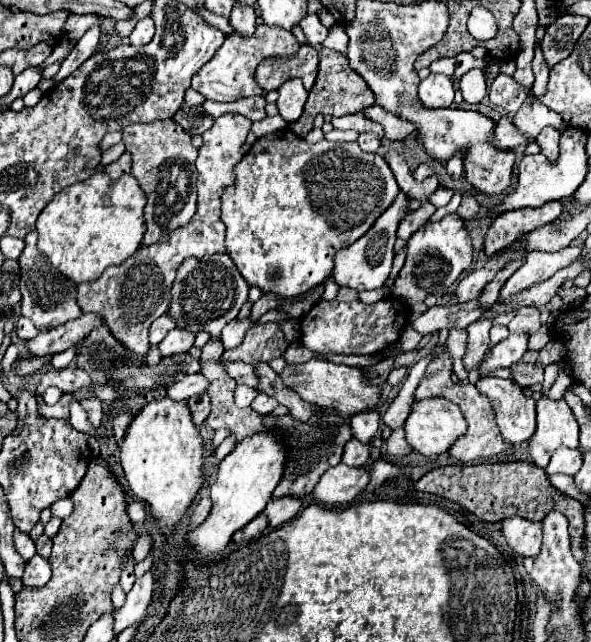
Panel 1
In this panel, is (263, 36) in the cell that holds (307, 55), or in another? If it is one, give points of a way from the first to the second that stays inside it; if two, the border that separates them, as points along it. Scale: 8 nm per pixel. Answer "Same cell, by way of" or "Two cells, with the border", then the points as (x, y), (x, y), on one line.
Two cells, with the border (263, 91), (255, 78), (258, 65), (264, 59), (269, 59), (270, 57), (291, 57), (298, 52), (300, 45)

